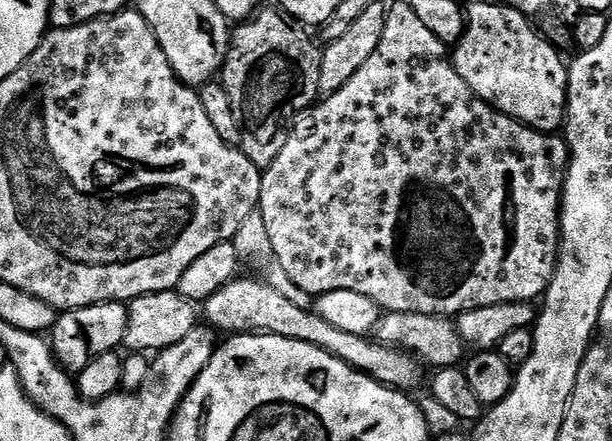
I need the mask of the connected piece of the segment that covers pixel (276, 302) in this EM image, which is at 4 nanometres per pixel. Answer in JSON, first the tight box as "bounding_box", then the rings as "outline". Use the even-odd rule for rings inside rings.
{"bounding_box":[201,277,424,392],"outline":[[[236,277],[235,281],[225,284],[219,292],[213,292],[206,302],[202,303],[201,314],[206,325],[222,332],[224,335],[236,334],[272,334],[289,340],[301,340],[305,344],[313,344],[349,364],[362,374],[376,378],[383,386],[391,386],[394,390],[411,392],[411,389],[423,378],[424,367],[418,358],[394,346],[384,346],[370,337],[352,336],[342,328],[333,328],[333,324],[321,320],[314,309],[297,308],[286,296],[281,296],[277,288],[268,282],[255,278]]]}

